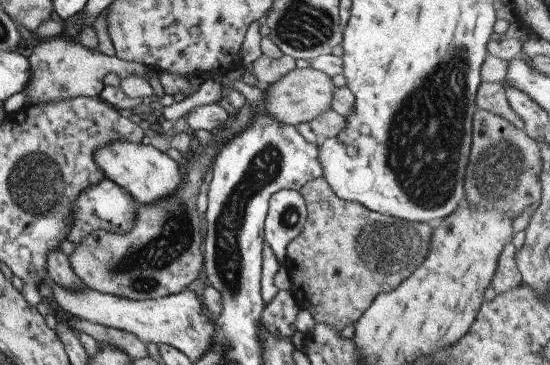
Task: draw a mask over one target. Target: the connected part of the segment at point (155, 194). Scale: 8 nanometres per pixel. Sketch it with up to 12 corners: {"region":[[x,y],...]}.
{"region":[[149,144],[95,150],[105,178],[141,206],[169,198],[183,175]]}

